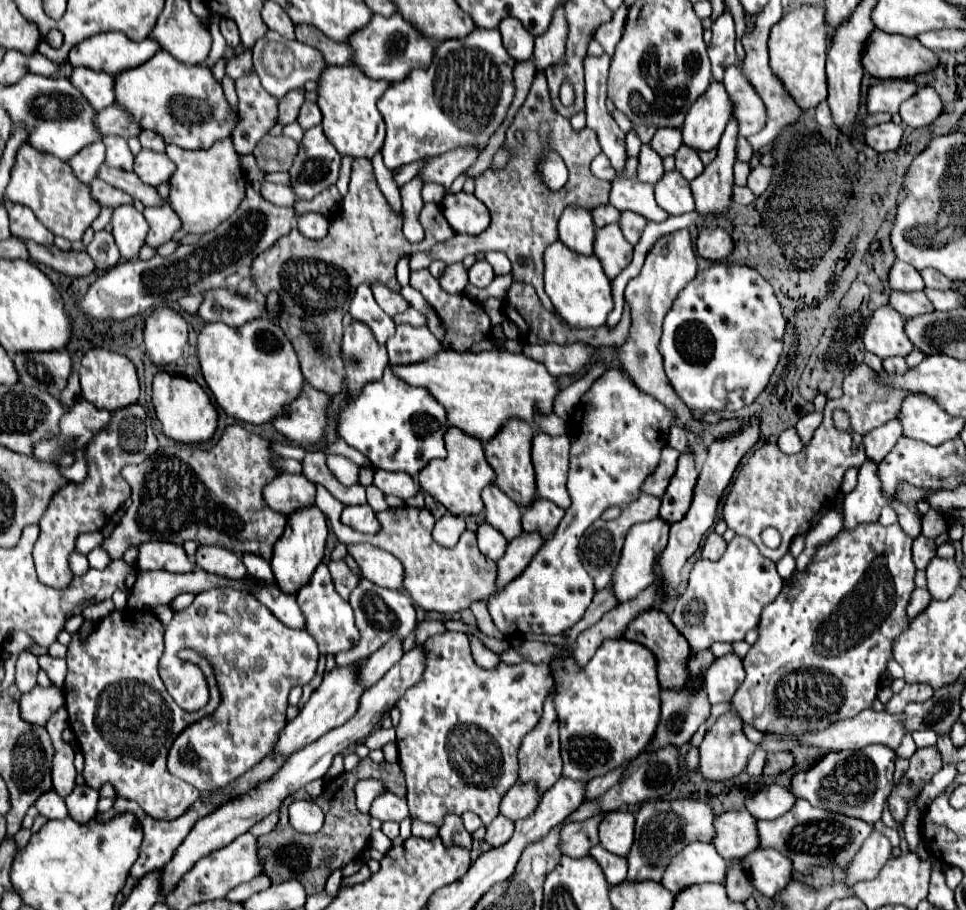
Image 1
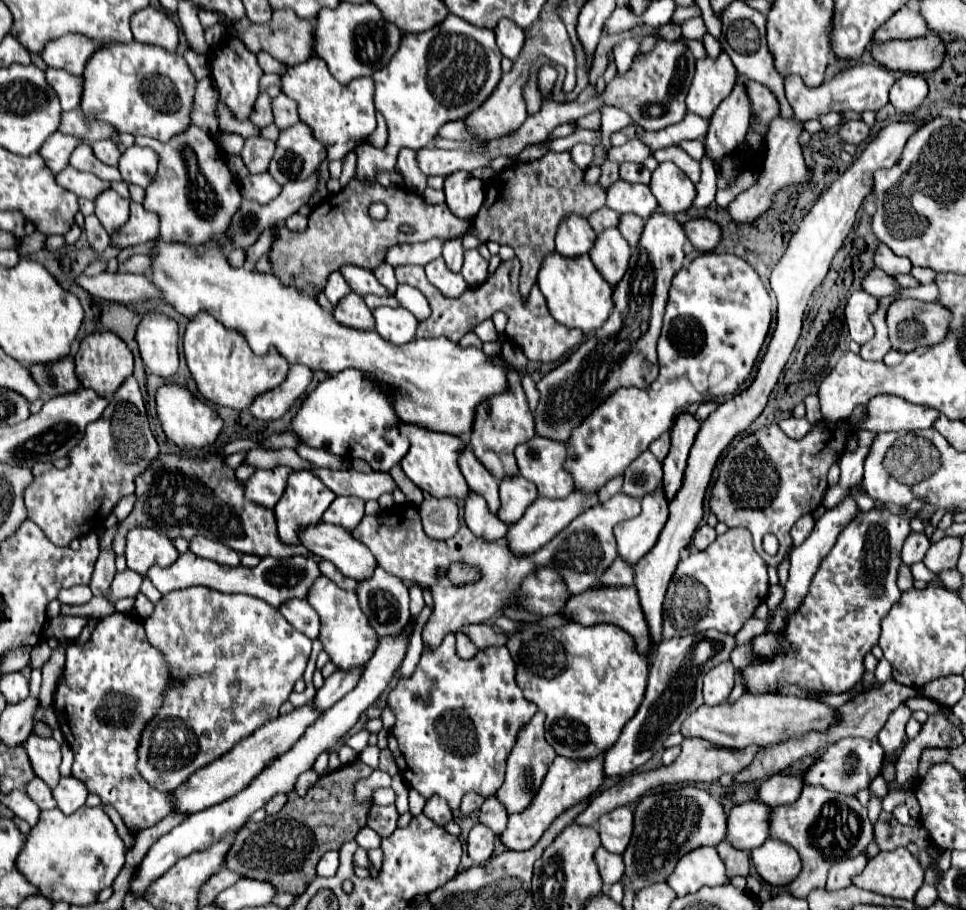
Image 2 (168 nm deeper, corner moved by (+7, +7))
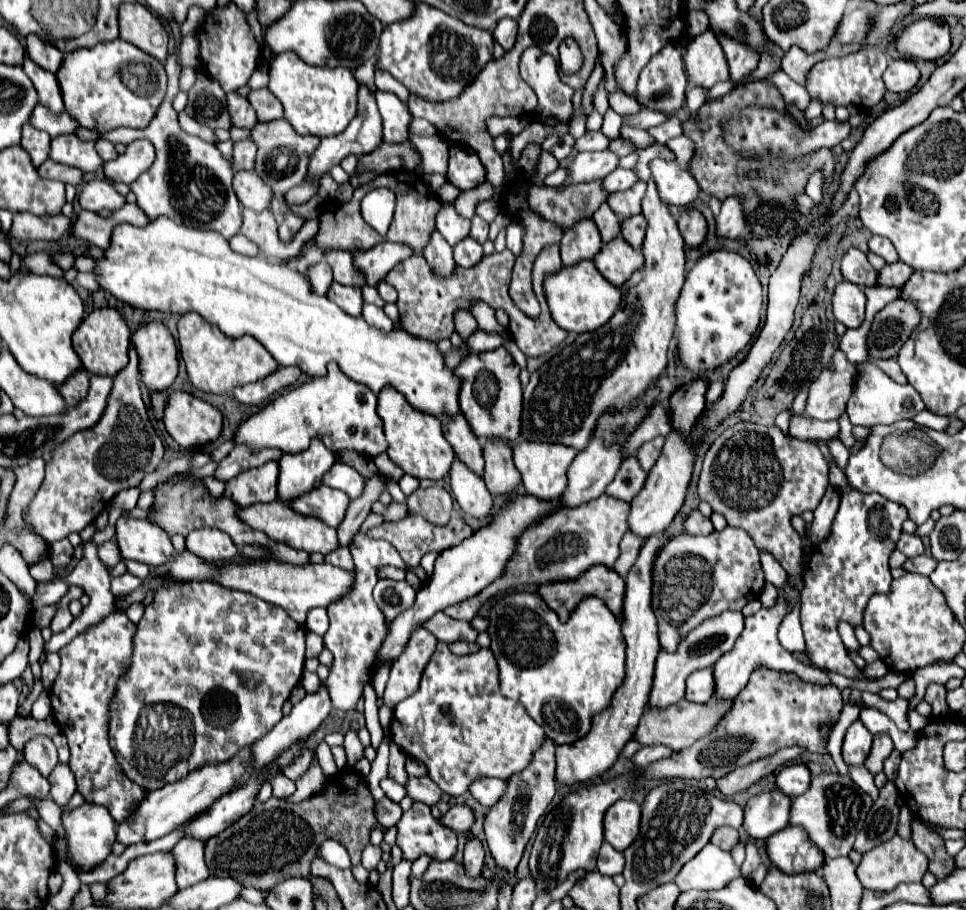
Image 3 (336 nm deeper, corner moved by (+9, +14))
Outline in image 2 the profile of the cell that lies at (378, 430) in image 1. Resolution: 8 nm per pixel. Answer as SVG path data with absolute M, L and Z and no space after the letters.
M344 369L330 379L322 381L302 403L298 415L292 421L292 431L302 437L302 443L314 447L314 449L324 449L328 453L340 455L340 457L358 457L364 459L374 471L390 471L394 465L402 461L406 455L410 443L400 435L400 419L394 411L394 399L392 393L378 383L372 375L362 373L358 369Z

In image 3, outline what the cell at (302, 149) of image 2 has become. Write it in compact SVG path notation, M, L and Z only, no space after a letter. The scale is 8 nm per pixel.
M284 118L272 122L258 122L250 130L250 140L258 146L254 172L264 180L264 184L272 188L274 196L284 196L292 186L304 180L308 172L308 160L320 144L320 138L316 136L296 136L292 126Z

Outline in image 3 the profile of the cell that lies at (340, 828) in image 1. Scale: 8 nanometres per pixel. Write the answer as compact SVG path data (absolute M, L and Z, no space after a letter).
M354 770L338 772L326 780L324 792L310 796L300 804L286 804L276 800L276 808L268 804L252 808L240 820L230 824L220 836L212 836L206 842L206 864L212 876L232 876L246 888L268 892L278 882L288 878L308 876L310 860L324 840L340 842L352 860L352 866L360 864L362 850L370 844L370 832L378 826L374 814L374 798Z

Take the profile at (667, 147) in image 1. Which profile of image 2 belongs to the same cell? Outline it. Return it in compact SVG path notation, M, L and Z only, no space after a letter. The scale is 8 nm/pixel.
M636 135L634 139L630 139L626 145L622 147L612 147L608 151L608 159L624 163L624 161L632 161L632 163L644 163L648 157L652 157L652 149Z

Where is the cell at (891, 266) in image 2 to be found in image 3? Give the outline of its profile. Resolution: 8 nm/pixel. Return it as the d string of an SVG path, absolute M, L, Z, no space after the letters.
M872 236L870 242L868 242L870 250L878 256L882 256L888 264L890 262L898 262L898 256L896 256L896 248L894 244L888 240L888 238L882 238L882 236Z

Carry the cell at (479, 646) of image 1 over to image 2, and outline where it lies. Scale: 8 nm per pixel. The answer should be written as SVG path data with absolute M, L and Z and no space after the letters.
M462 631L456 633L456 649L458 649L458 655L462 659L470 659L470 657L474 657L478 653L474 643L470 643L470 639L466 639L466 635L462 635Z

